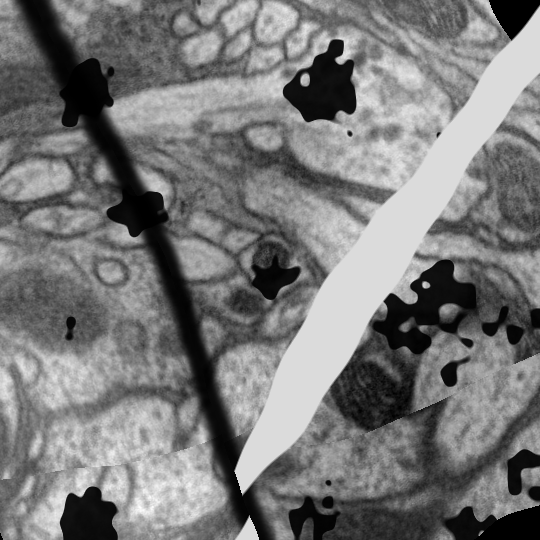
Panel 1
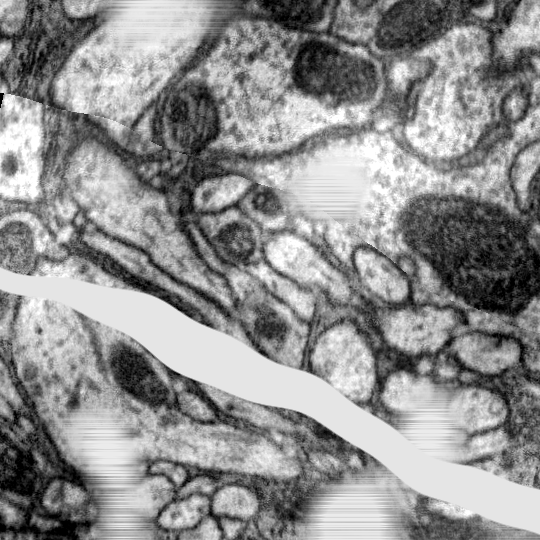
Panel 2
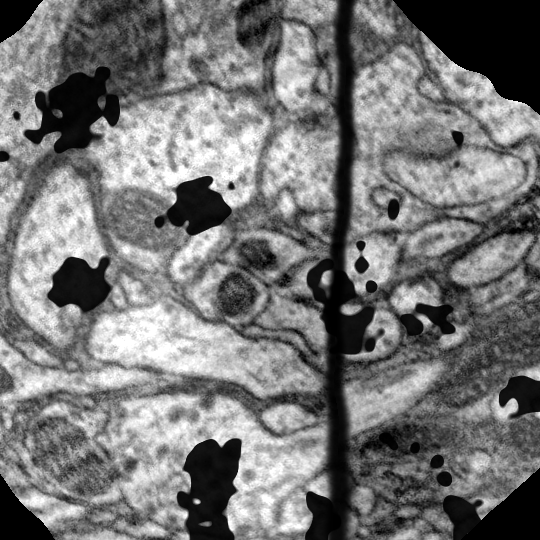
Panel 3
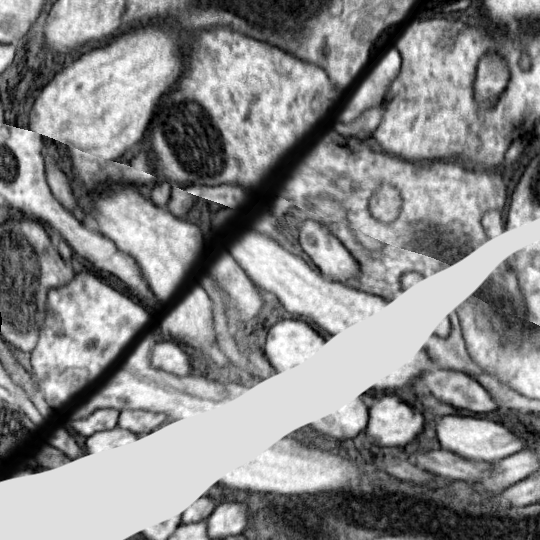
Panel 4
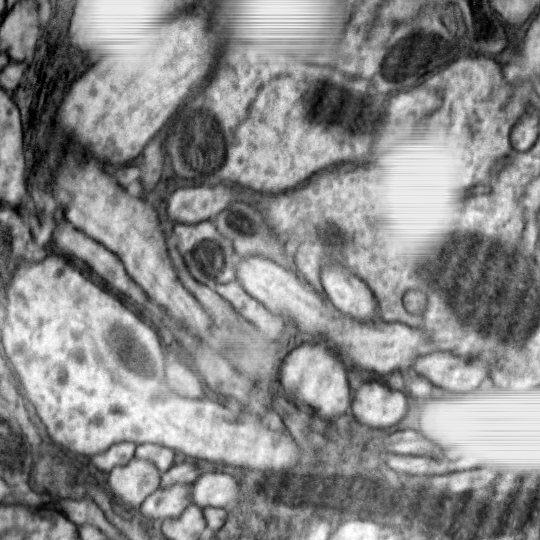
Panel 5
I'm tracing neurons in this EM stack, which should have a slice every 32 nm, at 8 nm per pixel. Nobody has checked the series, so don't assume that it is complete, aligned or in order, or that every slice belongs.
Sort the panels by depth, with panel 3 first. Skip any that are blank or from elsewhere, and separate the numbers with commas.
3, 4, 1, 5, 2

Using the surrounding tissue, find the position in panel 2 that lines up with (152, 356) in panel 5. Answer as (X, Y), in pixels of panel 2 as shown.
(161, 383)

